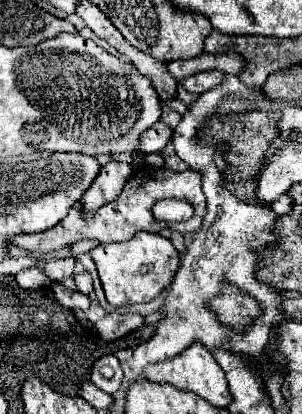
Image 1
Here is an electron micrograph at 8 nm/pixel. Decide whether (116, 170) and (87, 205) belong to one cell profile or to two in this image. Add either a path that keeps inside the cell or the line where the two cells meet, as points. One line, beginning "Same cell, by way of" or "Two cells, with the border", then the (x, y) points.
Same cell, by way of (106, 180), (95, 188)

